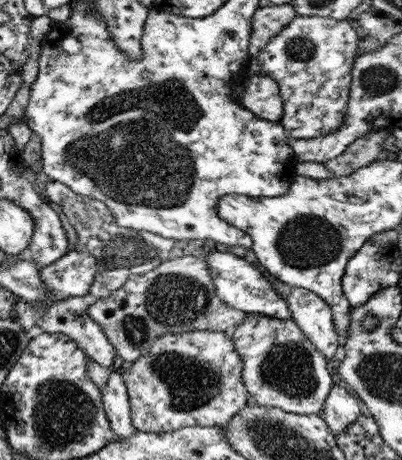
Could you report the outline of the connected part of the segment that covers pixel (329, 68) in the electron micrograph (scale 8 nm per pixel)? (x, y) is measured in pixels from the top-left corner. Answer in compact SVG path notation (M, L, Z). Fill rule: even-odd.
M296 16L260 51L262 69L279 85L284 101L280 125L288 138L326 136L343 124L358 49L356 30L347 19Z

